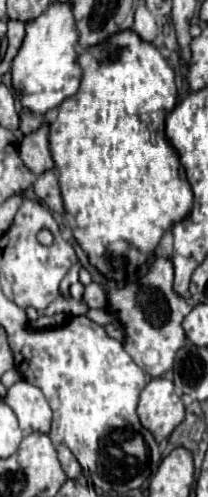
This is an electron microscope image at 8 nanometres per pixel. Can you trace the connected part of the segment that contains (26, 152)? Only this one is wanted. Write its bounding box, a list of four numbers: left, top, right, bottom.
[18,126,54,176]

